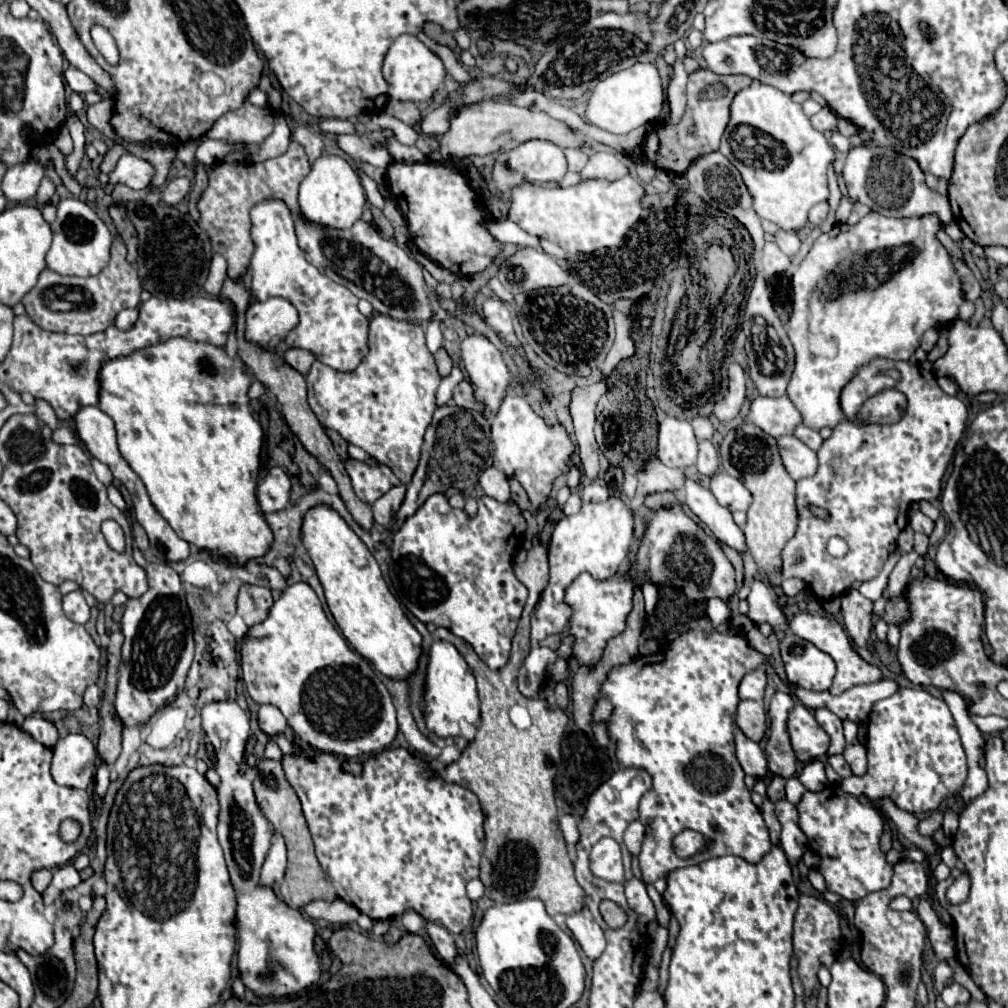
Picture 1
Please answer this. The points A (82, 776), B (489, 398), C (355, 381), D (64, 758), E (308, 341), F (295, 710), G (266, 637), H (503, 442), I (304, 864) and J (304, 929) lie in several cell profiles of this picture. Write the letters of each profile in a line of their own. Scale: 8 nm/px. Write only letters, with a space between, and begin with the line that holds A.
A D
B
C
E
F G
H
I
J

